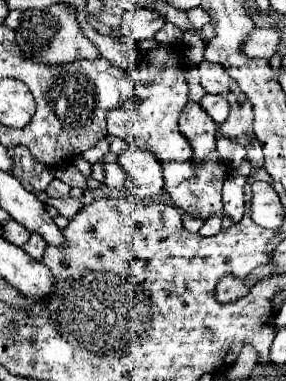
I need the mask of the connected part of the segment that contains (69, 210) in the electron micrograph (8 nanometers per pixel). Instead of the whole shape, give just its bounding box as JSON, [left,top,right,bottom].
[44,197,83,218]

